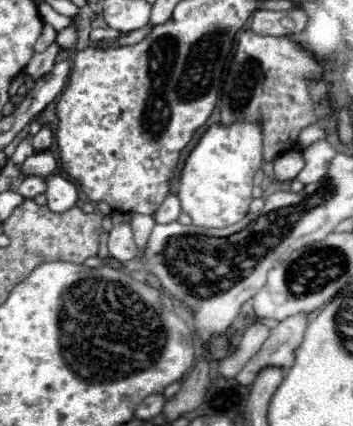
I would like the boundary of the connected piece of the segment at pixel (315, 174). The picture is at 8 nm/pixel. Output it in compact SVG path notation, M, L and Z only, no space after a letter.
M317 140L311 146L307 146L303 150L303 160L305 166L303 170L297 174L297 180L301 180L303 184L311 184L311 182L319 182L327 170L329 170L329 162L335 156L335 146L329 144L327 140Z

